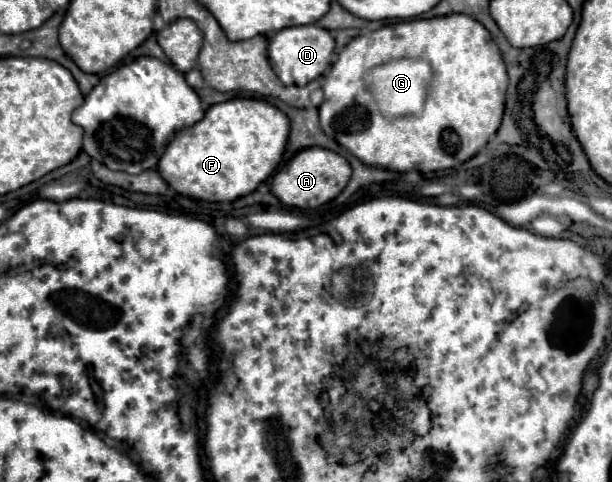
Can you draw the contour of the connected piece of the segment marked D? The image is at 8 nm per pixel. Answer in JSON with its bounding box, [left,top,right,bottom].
[268,25,334,85]

